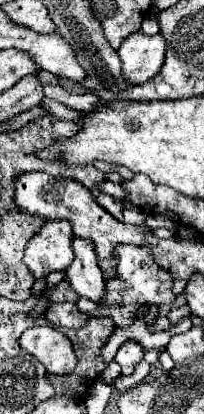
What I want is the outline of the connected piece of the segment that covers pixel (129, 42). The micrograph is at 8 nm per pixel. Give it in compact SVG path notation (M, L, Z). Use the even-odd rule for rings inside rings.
M138 31L124 39L124 45L118 49L122 59L122 77L130 85L140 85L152 79L162 63L166 53L166 41L162 35L146 35Z

